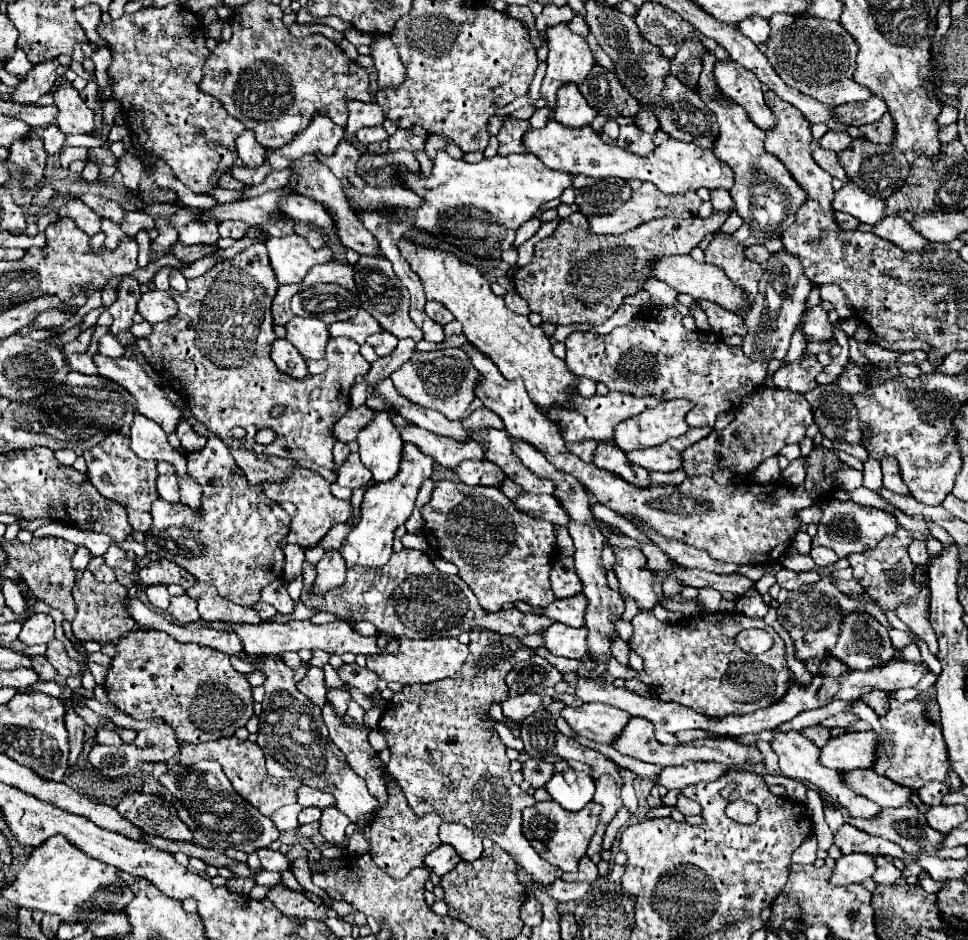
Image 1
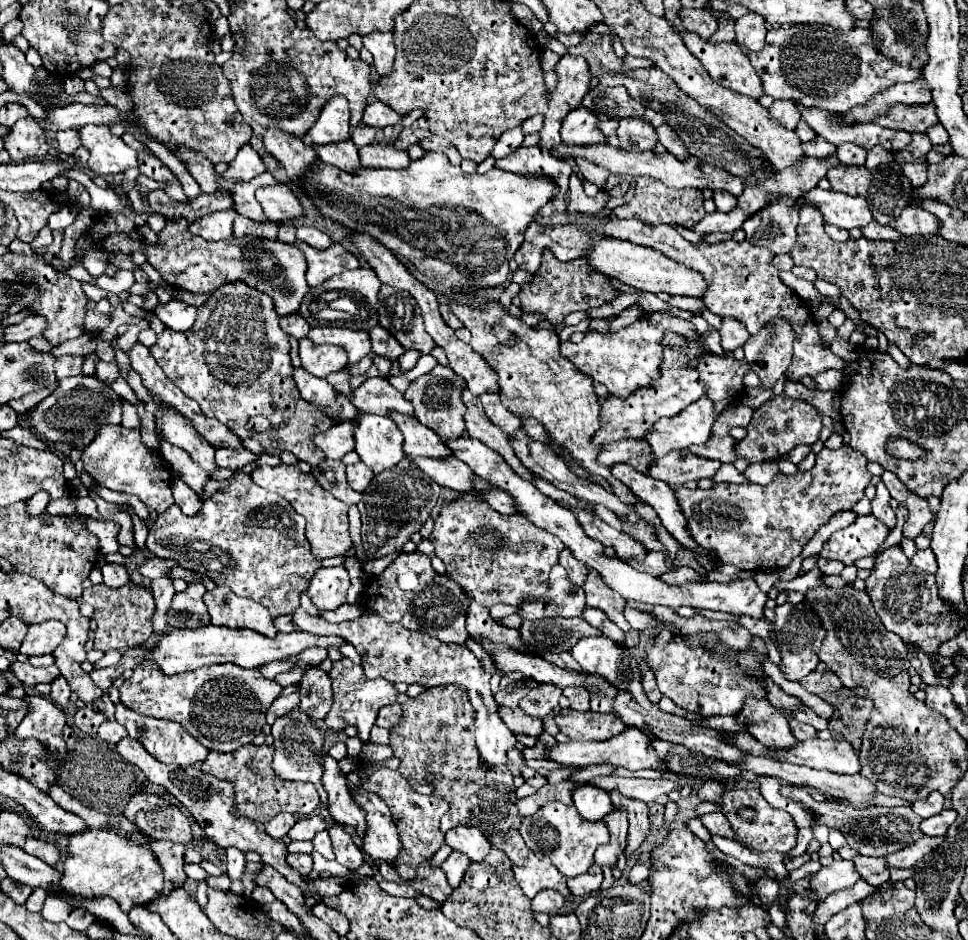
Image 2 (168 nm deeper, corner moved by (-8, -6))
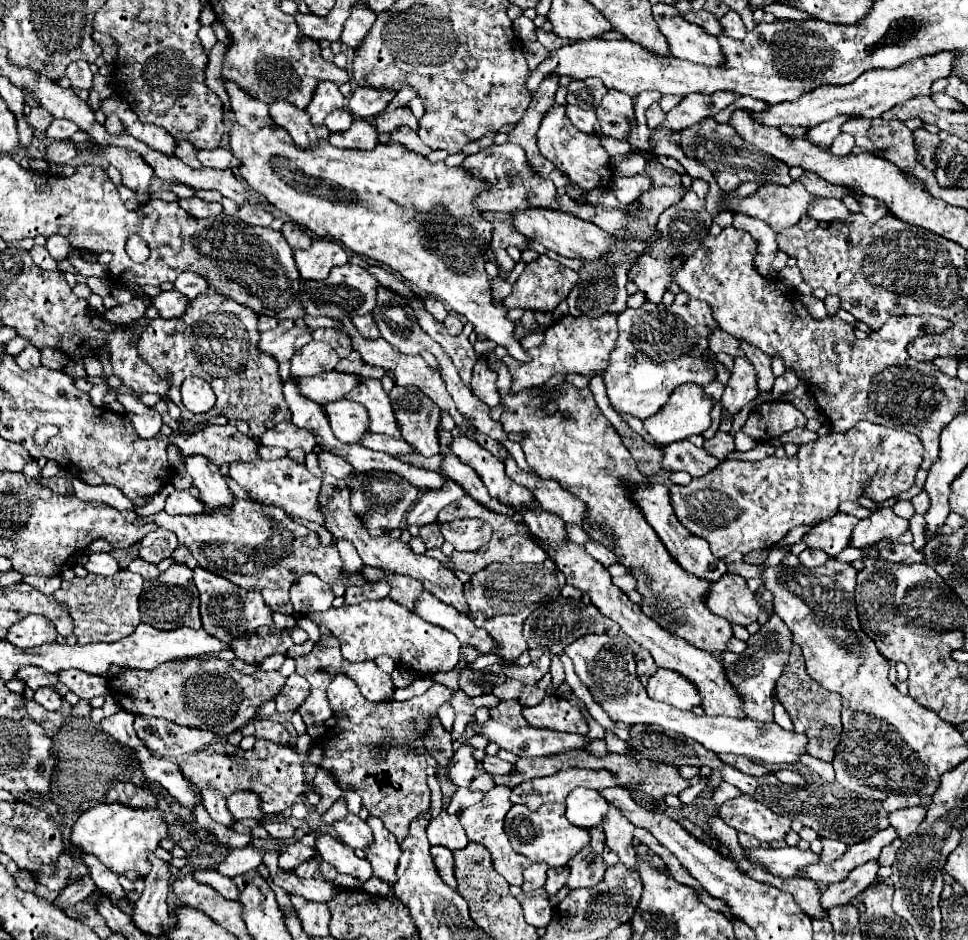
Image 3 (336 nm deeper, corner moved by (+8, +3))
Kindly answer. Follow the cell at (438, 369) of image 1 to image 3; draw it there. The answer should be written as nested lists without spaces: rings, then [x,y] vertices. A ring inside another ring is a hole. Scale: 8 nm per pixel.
[[[394,386],[388,396],[392,400],[402,440],[406,440],[418,454],[434,456],[438,450],[436,426],[440,420],[440,408],[416,388]]]

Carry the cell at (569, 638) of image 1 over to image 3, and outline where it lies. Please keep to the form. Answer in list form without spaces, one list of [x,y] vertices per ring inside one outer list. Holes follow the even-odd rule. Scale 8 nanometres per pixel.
[[[620,632],[618,636],[588,634],[584,638],[578,638],[564,650],[566,656],[574,662],[574,670],[580,682],[590,690],[594,702],[598,702],[614,722],[658,724],[666,730],[678,732],[702,744],[706,750],[712,750],[716,754],[730,752],[762,760],[768,764],[796,764],[798,756],[806,752],[804,734],[796,734],[794,730],[784,730],[776,722],[756,722],[750,718],[728,718],[728,716],[708,716],[708,714],[696,716],[690,710],[678,710],[668,704],[650,700],[646,688],[640,684],[636,676],[632,650],[634,650],[632,640],[624,632]]]

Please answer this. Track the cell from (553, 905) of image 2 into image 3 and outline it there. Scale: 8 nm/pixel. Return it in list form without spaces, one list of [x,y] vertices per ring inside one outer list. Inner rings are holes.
[[[536,862],[536,864],[530,864],[528,870],[524,872],[524,884],[522,884],[522,890],[524,892],[532,892],[532,890],[540,890],[546,882],[546,870],[548,870],[548,864],[542,864],[542,862]]]

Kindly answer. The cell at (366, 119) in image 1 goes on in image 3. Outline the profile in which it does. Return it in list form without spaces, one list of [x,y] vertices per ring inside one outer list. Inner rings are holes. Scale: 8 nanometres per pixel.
[[[358,86],[348,102],[350,112],[356,118],[374,118],[378,116],[382,110],[386,110],[386,106],[392,102],[394,98],[394,90],[384,90],[384,88],[362,88]]]

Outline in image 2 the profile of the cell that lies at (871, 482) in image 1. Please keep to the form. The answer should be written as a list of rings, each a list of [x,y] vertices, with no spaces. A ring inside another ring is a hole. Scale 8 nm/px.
[[[878,483],[876,485],[876,497],[872,499],[872,515],[878,517],[884,525],[888,525],[890,529],[894,529],[896,525],[896,515],[894,515],[894,509],[890,507],[890,493],[886,489],[884,483]]]

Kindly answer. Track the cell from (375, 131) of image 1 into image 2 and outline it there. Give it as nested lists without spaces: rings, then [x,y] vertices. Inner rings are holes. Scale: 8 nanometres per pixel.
[[[360,125],[360,127],[356,127],[356,129],[352,131],[352,137],[350,137],[350,139],[356,143],[356,147],[372,145],[372,143],[376,141],[376,129],[374,129],[374,127],[364,127],[364,125]]]

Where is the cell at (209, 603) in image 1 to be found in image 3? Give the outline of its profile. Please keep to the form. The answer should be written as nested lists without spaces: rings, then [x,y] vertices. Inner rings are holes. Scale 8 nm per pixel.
[[[200,566],[194,568],[194,584],[200,592],[200,616],[202,616],[202,628],[208,630],[208,634],[216,636],[220,642],[226,642],[234,656],[246,664],[260,666],[262,660],[270,654],[285,654],[288,648],[294,646],[290,634],[286,630],[278,630],[272,620],[272,610],[264,602],[264,598],[258,592],[248,592],[234,582],[228,582],[226,578],[212,574],[210,570],[204,570]],[[268,626],[270,634],[260,636],[258,628]]]

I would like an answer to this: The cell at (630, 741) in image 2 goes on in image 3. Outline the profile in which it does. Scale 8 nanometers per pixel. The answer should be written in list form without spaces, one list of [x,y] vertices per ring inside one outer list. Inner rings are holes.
[[[488,720],[488,722],[472,722],[466,728],[474,730],[474,734],[484,736],[488,742],[498,744],[500,748],[526,758],[526,756],[544,756],[558,754],[560,750],[584,748],[590,738],[580,734],[554,732],[554,730],[536,730],[532,726],[510,728],[506,724]]]

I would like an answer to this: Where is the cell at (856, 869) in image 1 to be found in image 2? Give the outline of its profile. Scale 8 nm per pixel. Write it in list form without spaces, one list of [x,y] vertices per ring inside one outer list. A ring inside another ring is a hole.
[[[838,859],[830,867],[822,867],[810,881],[810,897],[814,901],[824,901],[830,893],[852,887],[860,881],[860,873],[856,871],[852,861]]]

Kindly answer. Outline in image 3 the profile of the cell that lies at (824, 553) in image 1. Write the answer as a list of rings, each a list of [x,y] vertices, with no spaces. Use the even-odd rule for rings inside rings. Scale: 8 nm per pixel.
[[[806,548],[804,552],[798,554],[798,560],[800,564],[804,564],[806,568],[816,568],[820,564],[824,564],[828,560],[828,554],[820,552],[820,550],[812,550],[812,548]]]

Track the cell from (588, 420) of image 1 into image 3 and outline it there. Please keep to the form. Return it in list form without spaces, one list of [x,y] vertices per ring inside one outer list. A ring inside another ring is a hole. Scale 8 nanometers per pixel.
[[[686,292],[676,294],[670,306],[644,302],[640,308],[626,308],[618,318],[618,340],[610,354],[610,364],[604,370],[604,384],[608,390],[608,398],[614,410],[638,416],[640,420],[656,414],[672,394],[672,390],[680,384],[694,382],[698,386],[708,386],[716,378],[714,360],[708,356],[708,336],[718,328],[718,322],[712,316],[712,310],[706,302],[688,296]]]

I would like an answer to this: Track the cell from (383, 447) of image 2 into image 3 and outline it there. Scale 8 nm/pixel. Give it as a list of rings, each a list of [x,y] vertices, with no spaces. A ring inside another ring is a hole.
[[[348,398],[326,402],[322,410],[340,442],[360,442],[364,432],[368,432],[368,412]]]

